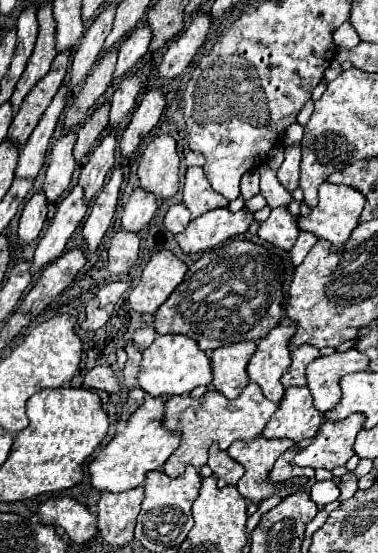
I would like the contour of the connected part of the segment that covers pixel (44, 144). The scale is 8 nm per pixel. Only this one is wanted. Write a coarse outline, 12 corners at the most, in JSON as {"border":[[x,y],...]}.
{"border":[[60,87],[28,143],[16,179],[34,179],[44,165],[52,131],[66,105]]}

